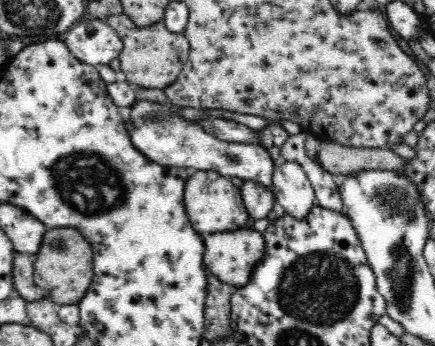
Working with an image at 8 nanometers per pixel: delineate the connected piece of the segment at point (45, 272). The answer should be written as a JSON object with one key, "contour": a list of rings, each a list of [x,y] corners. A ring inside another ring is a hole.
{"contour":[[[70,227],[46,228],[42,245],[38,254],[33,257],[33,262],[35,284],[47,292],[50,300],[59,306],[68,306],[68,304],[79,305],[79,300],[82,300],[86,295],[93,280],[93,251],[91,250],[91,245],[81,232]]]}

